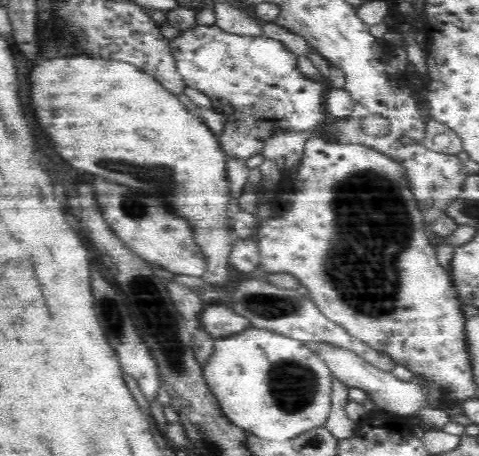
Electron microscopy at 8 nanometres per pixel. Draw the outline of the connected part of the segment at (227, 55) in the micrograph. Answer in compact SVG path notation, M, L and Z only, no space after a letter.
M195 23L189 29L178 29L177 35L166 39L170 55L174 59L176 73L186 87L197 89L209 97L215 113L225 119L225 129L216 138L225 161L247 161L261 155L271 139L277 135L301 135L305 131L317 129L329 119L325 111L325 99L332 86L326 79L303 75L297 65L298 54L293 53L278 39L266 35L239 34L221 29L219 26Z

